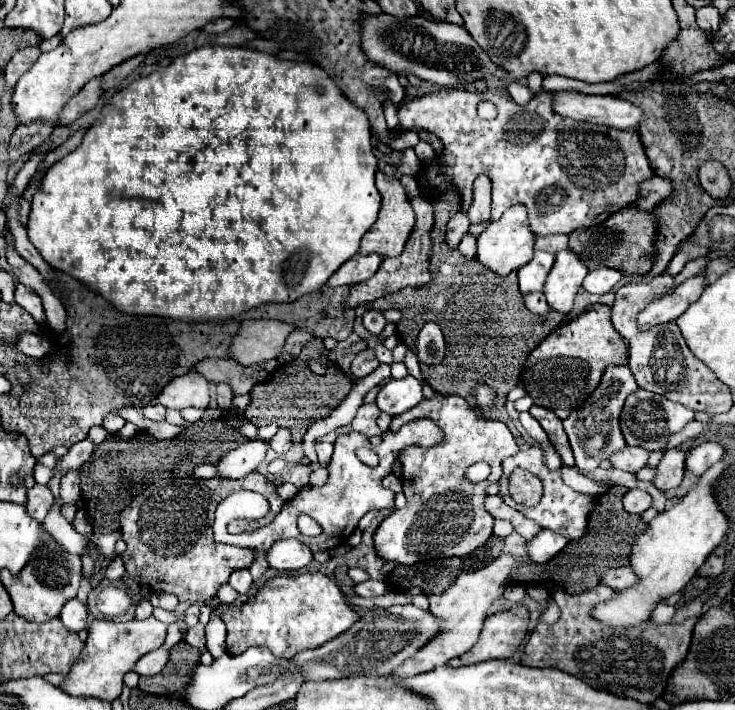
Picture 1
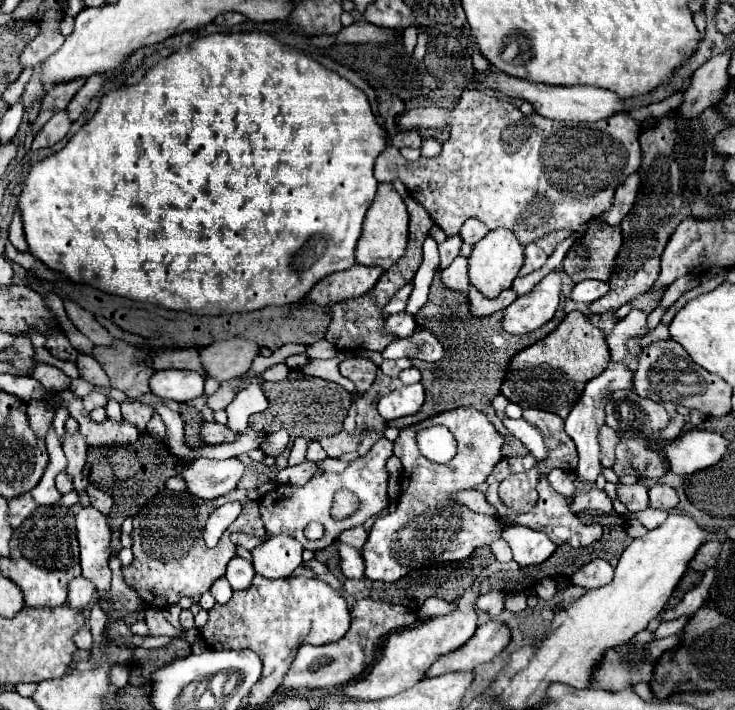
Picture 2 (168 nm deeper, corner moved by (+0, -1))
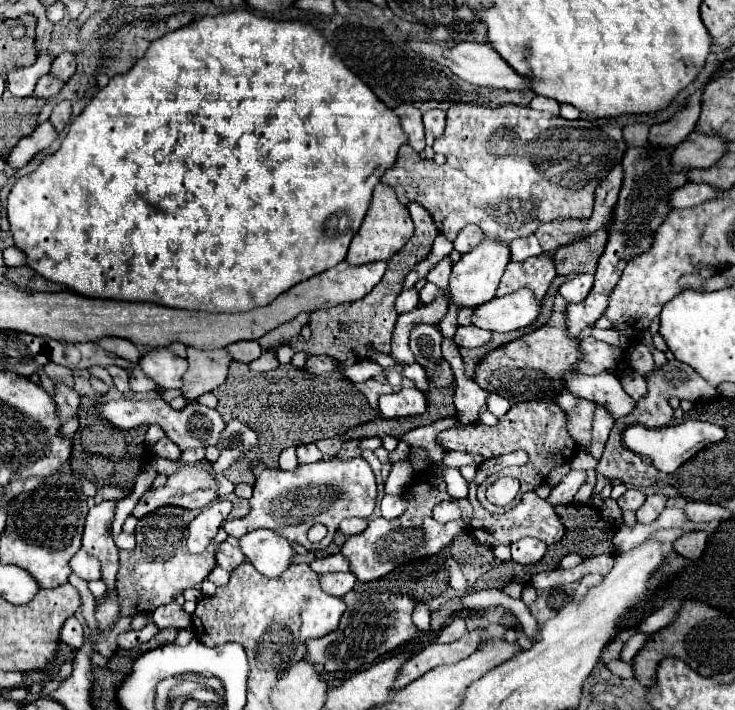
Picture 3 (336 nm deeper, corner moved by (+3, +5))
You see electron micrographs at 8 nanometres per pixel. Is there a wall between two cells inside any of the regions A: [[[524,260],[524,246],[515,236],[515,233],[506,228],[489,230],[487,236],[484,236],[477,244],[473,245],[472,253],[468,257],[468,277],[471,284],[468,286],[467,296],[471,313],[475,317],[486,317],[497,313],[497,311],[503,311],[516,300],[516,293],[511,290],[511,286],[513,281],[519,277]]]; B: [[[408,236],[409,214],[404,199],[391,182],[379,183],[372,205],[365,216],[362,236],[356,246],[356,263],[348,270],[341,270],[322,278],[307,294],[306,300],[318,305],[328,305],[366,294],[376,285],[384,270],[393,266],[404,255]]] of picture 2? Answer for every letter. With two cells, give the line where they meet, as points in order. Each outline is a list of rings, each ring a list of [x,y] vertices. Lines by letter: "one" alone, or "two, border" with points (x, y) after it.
A: two, border (471, 284), (473, 283), (485, 295), (490, 297), (495, 296), (503, 289), (510, 289)
B: two, border (356, 263), (378, 265), (384, 269)

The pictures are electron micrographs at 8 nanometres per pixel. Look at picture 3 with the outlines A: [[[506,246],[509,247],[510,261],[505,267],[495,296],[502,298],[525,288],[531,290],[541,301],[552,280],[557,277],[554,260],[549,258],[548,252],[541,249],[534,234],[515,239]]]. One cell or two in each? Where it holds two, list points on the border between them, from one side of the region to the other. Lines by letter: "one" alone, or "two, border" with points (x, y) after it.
A: two, border (543, 252), (526, 257), (520, 261), (510, 261)

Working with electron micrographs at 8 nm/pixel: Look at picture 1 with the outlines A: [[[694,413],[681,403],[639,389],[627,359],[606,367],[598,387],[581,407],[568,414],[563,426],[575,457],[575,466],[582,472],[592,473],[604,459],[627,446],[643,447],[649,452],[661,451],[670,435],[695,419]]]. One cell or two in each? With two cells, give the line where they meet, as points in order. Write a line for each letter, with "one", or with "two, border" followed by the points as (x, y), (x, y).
A: two, border (638, 388), (625, 399), (618, 418), (620, 432), (627, 445)

